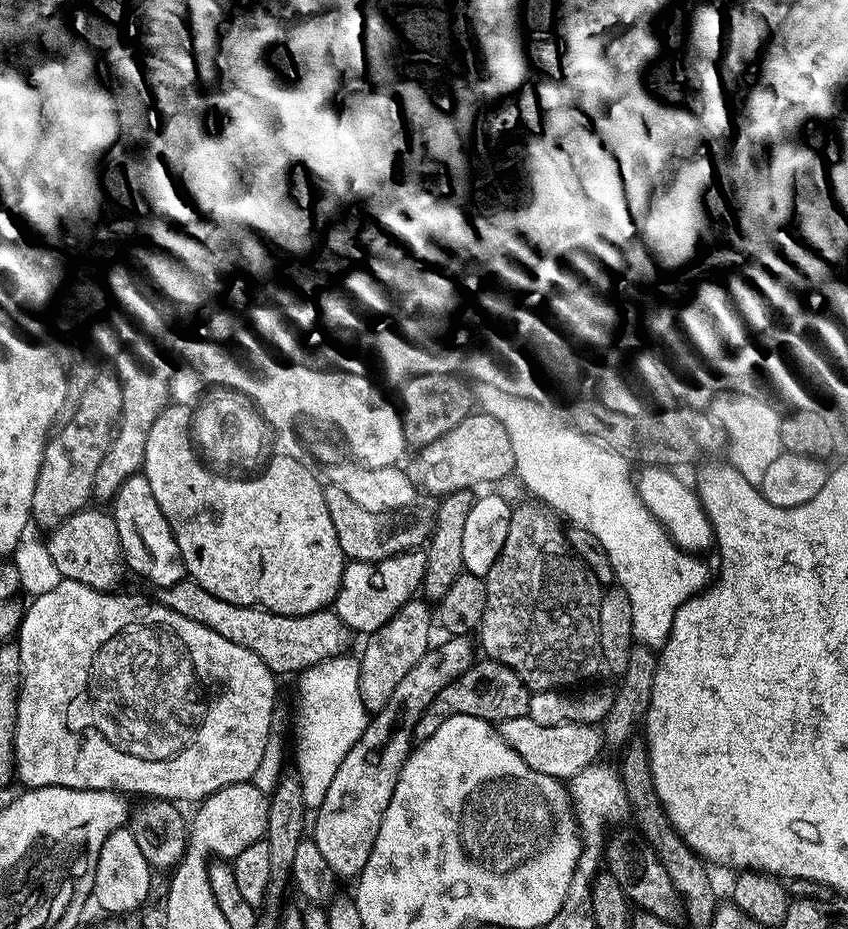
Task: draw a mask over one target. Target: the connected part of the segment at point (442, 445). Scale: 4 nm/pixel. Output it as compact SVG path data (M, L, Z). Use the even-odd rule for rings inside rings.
M476 410L472 415L462 418L454 430L442 434L434 442L419 449L412 460L410 475L417 489L425 488L433 492L436 498L443 498L449 492L462 492L475 489L475 484L492 484L503 476L512 476L514 462L514 446L510 446L510 434L498 418Z

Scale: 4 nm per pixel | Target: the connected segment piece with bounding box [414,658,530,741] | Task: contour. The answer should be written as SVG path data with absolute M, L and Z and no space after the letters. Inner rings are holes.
M480 658L473 663L472 667L466 669L457 680L450 682L450 686L438 690L434 702L430 702L430 706L424 711L422 718L418 718L414 736L417 741L430 738L430 734L434 734L434 730L438 730L438 726L442 726L442 722L446 718L458 714L470 714L470 718L499 722L527 716L529 706L528 685L524 683L522 678L518 678L518 674L514 674L514 670L510 666L497 660Z

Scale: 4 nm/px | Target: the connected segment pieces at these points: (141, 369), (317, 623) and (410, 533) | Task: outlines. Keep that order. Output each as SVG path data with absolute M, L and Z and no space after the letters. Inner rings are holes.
M171 359L165 364L114 364L114 375L120 380L122 390L122 410L120 411L120 423L113 435L112 444L108 447L107 454L102 458L98 466L98 474L94 474L94 486L92 487L92 500L105 500L111 502L116 498L116 491L126 482L126 478L137 475L143 469L144 455L146 454L146 434L150 426L154 426L154 418L162 414L162 410L168 407L168 387L174 384L174 364Z
M191 578L178 581L174 586L163 589L159 595L159 603L182 614L182 618L190 618L214 630L214 634L222 634L222 638L230 638L230 642L238 642L238 646L246 646L246 650L258 654L273 674L299 674L318 662L345 655L347 649L344 647L348 644L350 629L332 610L311 612L305 616L283 616L251 604L226 602L210 594L210 590Z
M330 483L324 484L326 510L330 510L330 522L334 522L334 534L338 534L338 546L342 546L345 557L349 561L367 560L375 562L397 556L403 552L419 549L432 535L434 516L431 511L420 508L415 510L399 510L375 512L363 509L357 502Z

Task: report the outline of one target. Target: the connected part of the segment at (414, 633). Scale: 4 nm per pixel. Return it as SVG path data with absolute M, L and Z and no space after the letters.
M413 598L408 600L395 614L385 622L376 632L367 637L364 644L364 653L359 653L360 661L360 693L362 694L362 706L375 714L390 702L390 694L418 666L418 662L427 654L430 641L428 635L434 629L434 612L423 599Z

